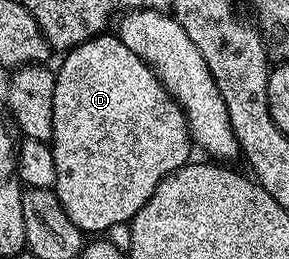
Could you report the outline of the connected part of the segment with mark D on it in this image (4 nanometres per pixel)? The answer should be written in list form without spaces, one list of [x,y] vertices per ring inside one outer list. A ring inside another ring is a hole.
[[[102,34],[94,40],[88,40],[80,44],[78,48],[70,48],[64,53],[65,61],[61,69],[56,69],[55,75],[55,102],[53,103],[53,138],[51,147],[55,158],[55,191],[67,218],[75,222],[75,226],[85,234],[105,234],[117,224],[129,224],[141,207],[155,194],[159,182],[165,176],[170,176],[175,170],[179,170],[185,164],[190,163],[189,148],[191,149],[191,137],[189,124],[185,120],[185,111],[178,106],[176,100],[169,95],[168,90],[161,85],[157,75],[153,73],[148,64],[144,64],[116,35]]]

